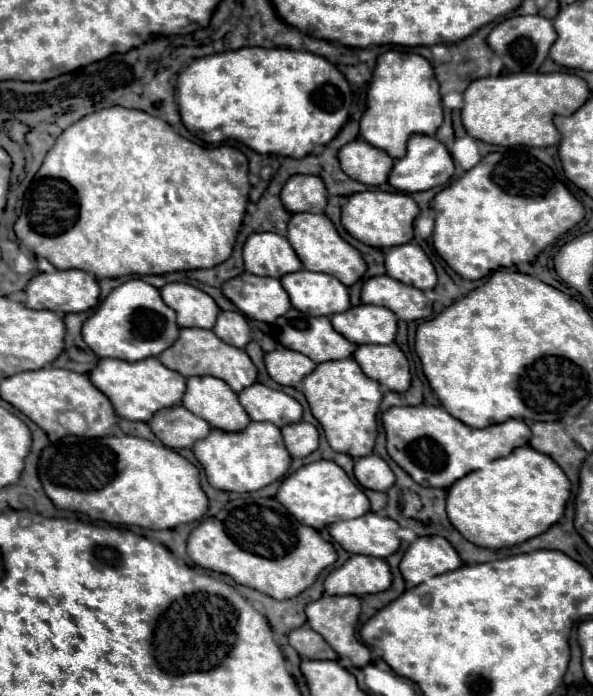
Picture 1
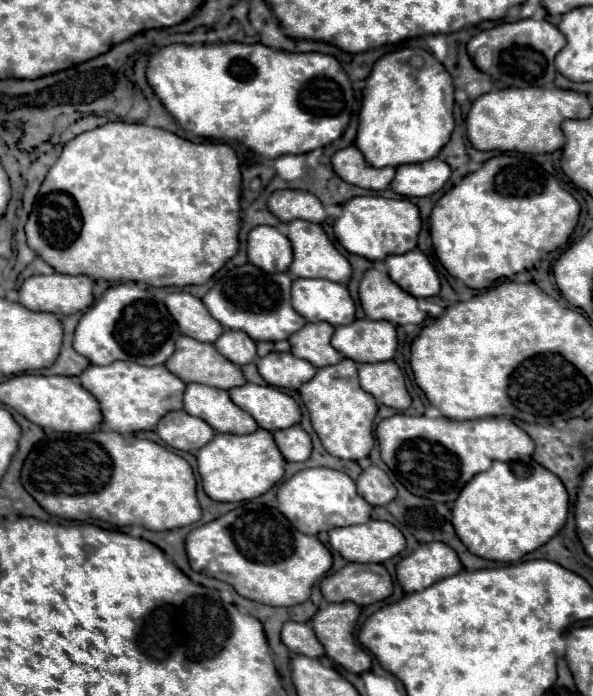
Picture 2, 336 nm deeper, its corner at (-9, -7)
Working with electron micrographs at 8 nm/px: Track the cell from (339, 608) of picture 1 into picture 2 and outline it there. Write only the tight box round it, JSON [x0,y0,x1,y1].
[312,602,372,674]

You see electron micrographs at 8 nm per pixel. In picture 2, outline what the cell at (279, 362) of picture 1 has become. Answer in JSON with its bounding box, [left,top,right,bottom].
[258,352,316,390]

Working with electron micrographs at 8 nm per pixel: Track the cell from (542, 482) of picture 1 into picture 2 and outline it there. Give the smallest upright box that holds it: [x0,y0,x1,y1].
[452,462,568,562]

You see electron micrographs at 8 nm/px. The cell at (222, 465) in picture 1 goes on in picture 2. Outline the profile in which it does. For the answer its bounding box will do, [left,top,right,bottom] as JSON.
[198,430,284,502]

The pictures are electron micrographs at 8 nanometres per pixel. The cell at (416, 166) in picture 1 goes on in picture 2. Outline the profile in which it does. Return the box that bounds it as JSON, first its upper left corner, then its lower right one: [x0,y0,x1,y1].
[392,158,450,196]

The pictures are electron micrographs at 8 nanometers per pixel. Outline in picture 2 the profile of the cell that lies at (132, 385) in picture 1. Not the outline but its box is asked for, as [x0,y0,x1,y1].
[80,362,186,434]

